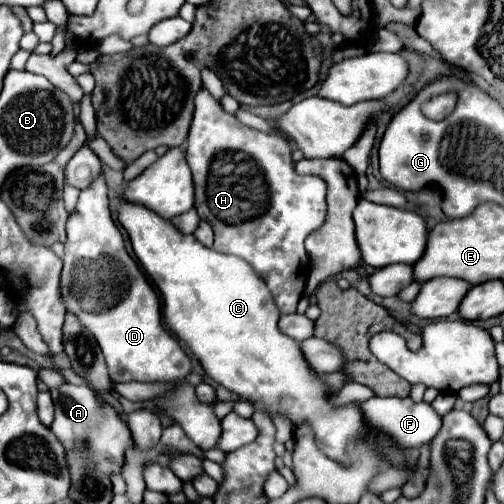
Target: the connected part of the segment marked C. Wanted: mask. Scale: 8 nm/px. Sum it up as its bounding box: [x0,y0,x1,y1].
[117,198,369,462]

